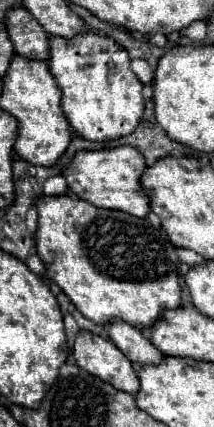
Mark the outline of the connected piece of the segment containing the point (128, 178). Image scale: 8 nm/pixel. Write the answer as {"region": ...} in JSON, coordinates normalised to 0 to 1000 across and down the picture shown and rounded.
{"region":[[[579,340],[542,349],[355,358],[336,386],[299,400],[299,419],[318,424],[336,452],[355,452],[393,471],[421,471],[449,485],[542,489],[636,508],[682,508],[701,499],[701,461],[682,461],[654,429],[673,396],[682,396],[673,363],[645,349]]]}

